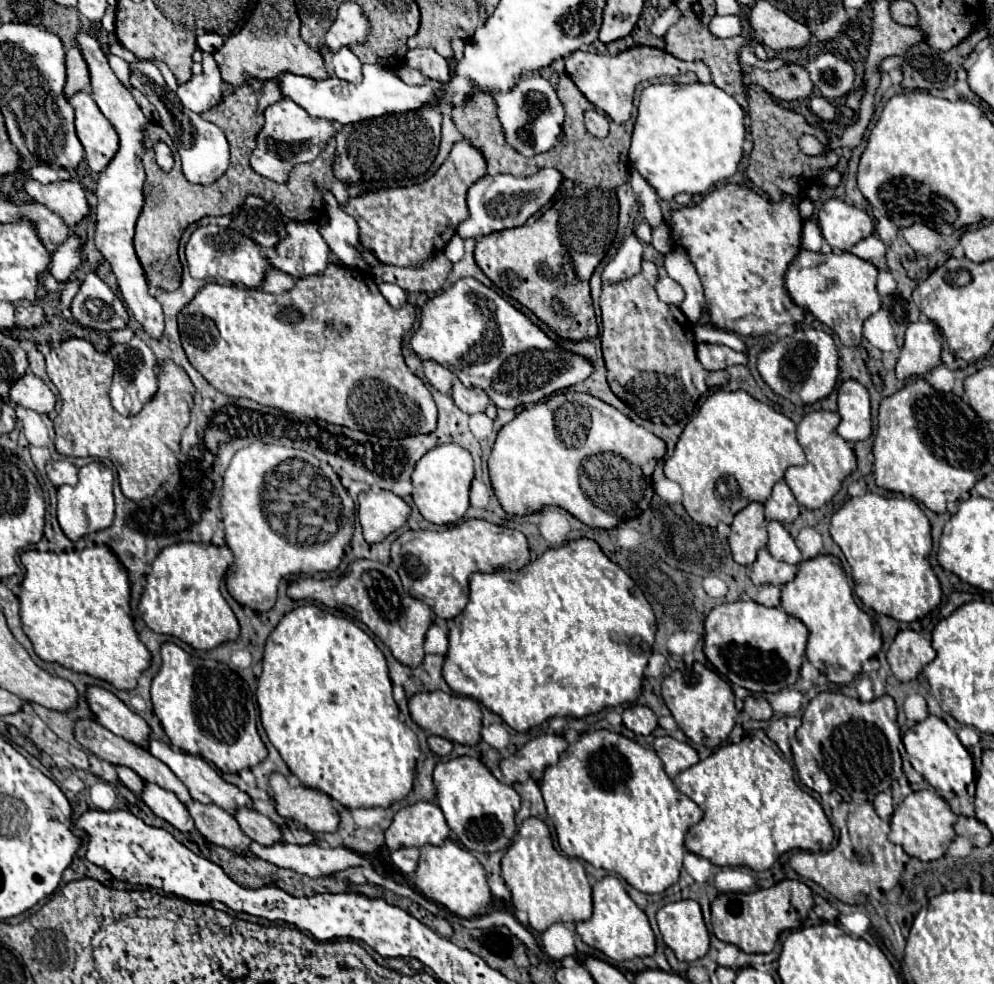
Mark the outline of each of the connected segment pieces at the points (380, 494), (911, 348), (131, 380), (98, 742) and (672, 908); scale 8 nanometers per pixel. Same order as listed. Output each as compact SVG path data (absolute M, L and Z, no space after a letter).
M365 490L359 494L357 516L363 528L363 538L369 544L381 542L391 532L405 526L411 508L399 496L387 490Z
M929 320L911 322L905 332L905 344L897 360L897 380L909 376L925 376L941 364L941 332Z
M133 336L125 344L111 344L109 354L115 360L115 376L109 392L111 404L121 416L135 416L141 412L143 404L149 402L157 392L157 376L155 376L157 358L151 352L151 348L137 336Z
M79 718L79 720L75 722L75 726L73 726L73 736L75 736L75 740L77 740L85 750L93 752L99 760L105 760L105 762L111 762L111 764L119 764L119 766L127 766L127 768L131 768L133 772L137 772L143 780L155 782L155 784L159 784L161 788L175 792L175 796L177 796L183 804L191 802L191 796L189 796L187 788L179 782L179 778L177 778L161 760L157 760L155 756L151 756L147 750L139 748L137 744L131 744L129 740L125 740L125 738L121 738L121 736L115 736L113 732L109 732L107 728L103 728L99 722Z
M681 900L657 912L657 924L665 944L679 960L693 962L709 950L709 932L695 900Z

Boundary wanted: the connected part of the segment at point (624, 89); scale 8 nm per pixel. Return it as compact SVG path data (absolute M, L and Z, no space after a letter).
M633 46L617 56L577 50L565 58L565 72L595 108L605 110L607 116L619 124L629 120L635 88L637 88L637 84L641 84L645 80L659 78L659 76L677 76L683 72L695 72L699 82L703 82L703 84L711 82L711 72L703 62L685 62L685 60L671 56L665 50L657 50L657 48L649 48L649 46Z

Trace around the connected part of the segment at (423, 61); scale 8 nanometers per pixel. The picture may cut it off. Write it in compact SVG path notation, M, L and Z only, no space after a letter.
M415 48L409 50L405 56L407 66L423 72L423 76L435 80L435 82L447 82L449 80L449 64L443 56L439 56L431 48Z

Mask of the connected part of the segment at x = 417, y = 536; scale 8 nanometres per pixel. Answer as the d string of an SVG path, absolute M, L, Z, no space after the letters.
M465 520L457 526L449 526L445 530L405 530L391 544L391 562L397 566L397 572L407 588L409 596L423 600L439 618L451 620L455 618L467 604L469 598L469 576L473 572L495 572L495 570L519 570L529 562L529 546L527 538L519 530L503 528L491 524L487 520Z

